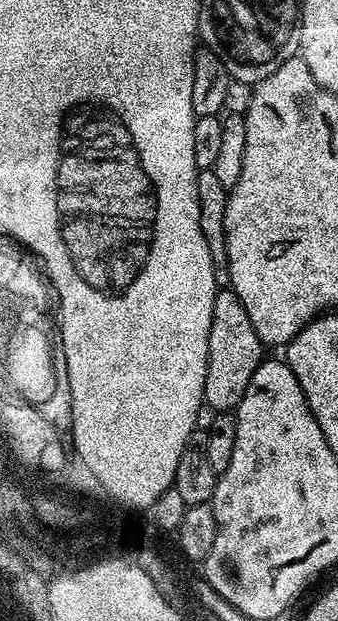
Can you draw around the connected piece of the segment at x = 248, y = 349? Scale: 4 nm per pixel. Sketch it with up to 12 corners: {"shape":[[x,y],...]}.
{"shape":[[217,289],[204,400],[235,411],[266,358],[242,300]]}

